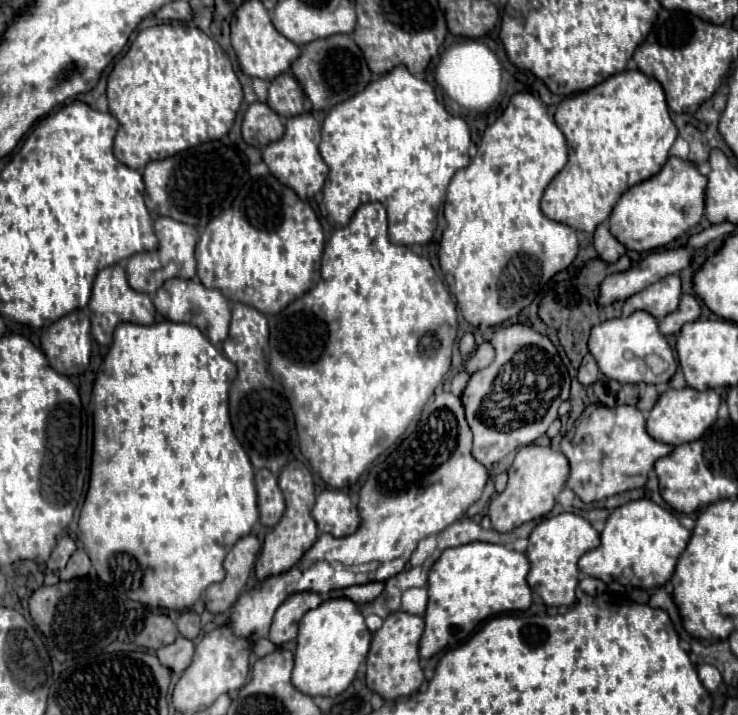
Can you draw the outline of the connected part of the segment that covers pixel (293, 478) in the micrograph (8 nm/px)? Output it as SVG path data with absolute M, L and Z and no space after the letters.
M301 461L287 463L285 469L279 473L279 489L283 491L285 497L285 513L263 541L261 555L255 563L255 573L259 581L265 579L267 575L279 575L289 571L317 539L317 525L311 517L311 507L315 503L315 487L313 487L311 471Z

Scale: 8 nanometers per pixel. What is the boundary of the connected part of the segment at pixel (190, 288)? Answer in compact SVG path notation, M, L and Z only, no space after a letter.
M169 279L169 281L165 281L161 285L161 289L157 289L153 303L163 317L177 321L177 323L197 325L197 329L201 329L201 333L205 333L205 337L209 337L209 341L213 341L213 345L223 343L229 335L229 321L231 321L229 301L223 297L221 291L205 289L199 279Z

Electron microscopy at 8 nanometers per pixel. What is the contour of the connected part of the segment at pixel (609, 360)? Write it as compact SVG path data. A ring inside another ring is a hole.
M635 311L629 317L619 317L619 319L609 319L597 327L591 329L589 335L589 353L593 353L601 373L609 379L615 379L619 383L667 383L675 369L677 369L677 359L673 349L669 347L665 335L661 335L657 319L649 315L647 311ZM657 355L661 361L647 363L645 359ZM649 367L649 373L647 373Z

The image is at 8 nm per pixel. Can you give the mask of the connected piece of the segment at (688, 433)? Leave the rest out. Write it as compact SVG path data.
M691 387L669 389L659 397L657 405L649 413L647 433L653 439L669 443L673 447L695 441L705 433L705 429L709 429L709 425L713 425L713 421L717 421L719 403L721 403L721 397L713 389L707 389L707 391L695 391Z

